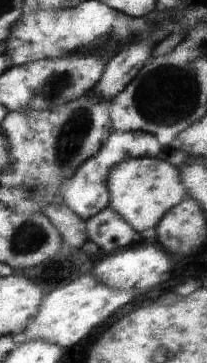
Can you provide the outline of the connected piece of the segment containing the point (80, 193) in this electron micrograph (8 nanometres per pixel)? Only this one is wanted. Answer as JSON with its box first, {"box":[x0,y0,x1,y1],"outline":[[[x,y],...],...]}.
{"box":[62,131,161,220],"outline":[[[113,131],[106,143],[102,146],[94,158],[89,158],[73,178],[67,179],[62,185],[62,203],[65,204],[75,215],[83,220],[88,220],[97,215],[99,211],[109,205],[109,195],[105,192],[107,179],[110,178],[110,171],[119,163],[135,158],[155,158],[161,153],[161,145],[154,135],[142,131],[119,132]]]}

